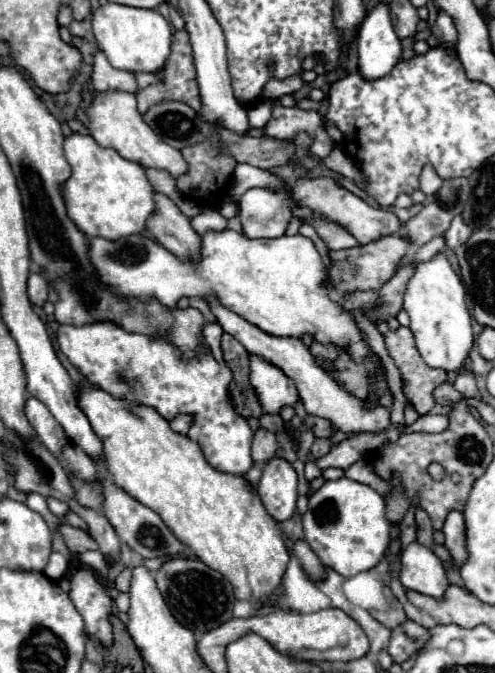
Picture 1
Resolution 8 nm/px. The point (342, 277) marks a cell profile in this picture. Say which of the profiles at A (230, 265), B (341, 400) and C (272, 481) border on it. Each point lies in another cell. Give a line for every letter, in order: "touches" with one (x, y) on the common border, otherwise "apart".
A: touches (326, 280)
B: apart
C: apart

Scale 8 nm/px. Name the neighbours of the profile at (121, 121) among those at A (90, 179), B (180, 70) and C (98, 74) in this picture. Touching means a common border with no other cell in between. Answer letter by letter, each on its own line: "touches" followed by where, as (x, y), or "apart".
A: touches (114, 150)
B: touches (136, 104)
C: touches (114, 89)

